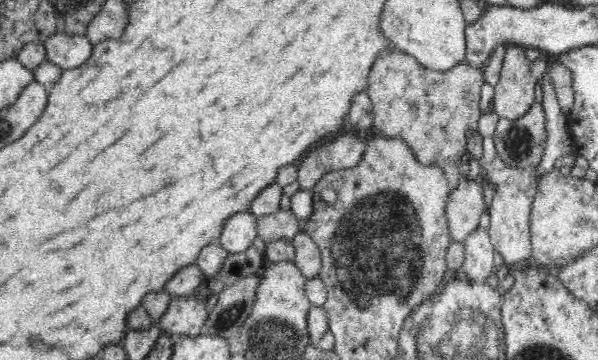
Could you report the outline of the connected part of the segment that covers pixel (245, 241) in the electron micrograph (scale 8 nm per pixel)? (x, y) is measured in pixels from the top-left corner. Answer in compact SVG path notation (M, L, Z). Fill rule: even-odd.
M249 210L228 217L217 243L232 254L244 252L254 246L252 243L259 236L256 218Z

